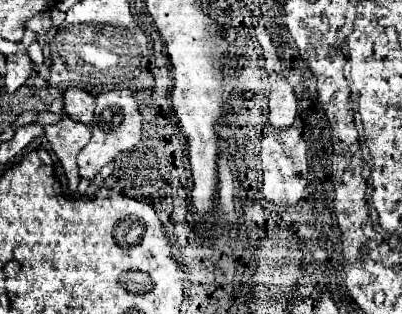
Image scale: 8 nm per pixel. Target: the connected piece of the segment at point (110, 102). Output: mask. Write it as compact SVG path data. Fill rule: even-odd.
M111 90L111 92L101 92L95 100L95 118L91 122L91 140L89 144L79 152L77 162L79 162L79 174L81 178L93 180L95 174L109 162L115 160L117 154L133 150L135 144L141 140L141 112L139 106L133 98L133 94L123 94L123 90Z

